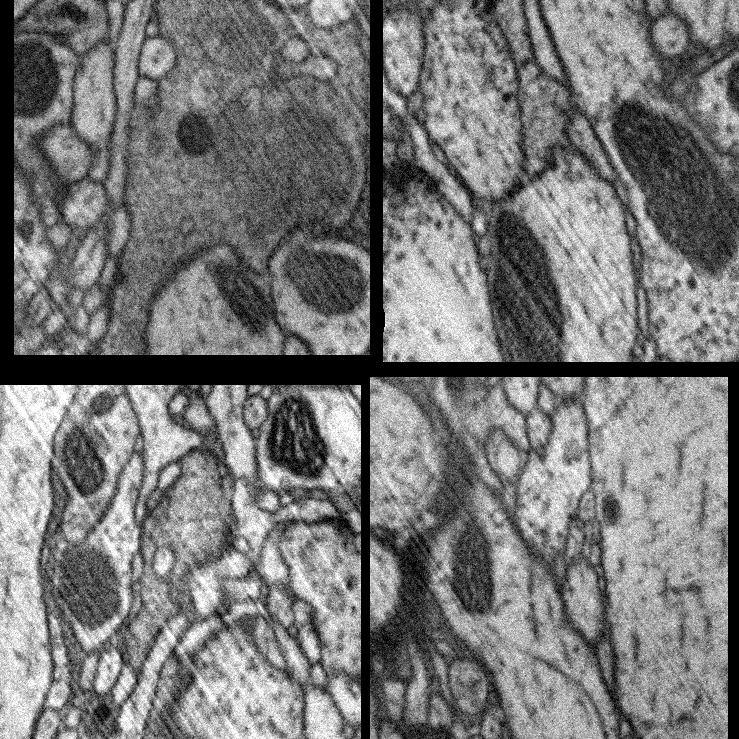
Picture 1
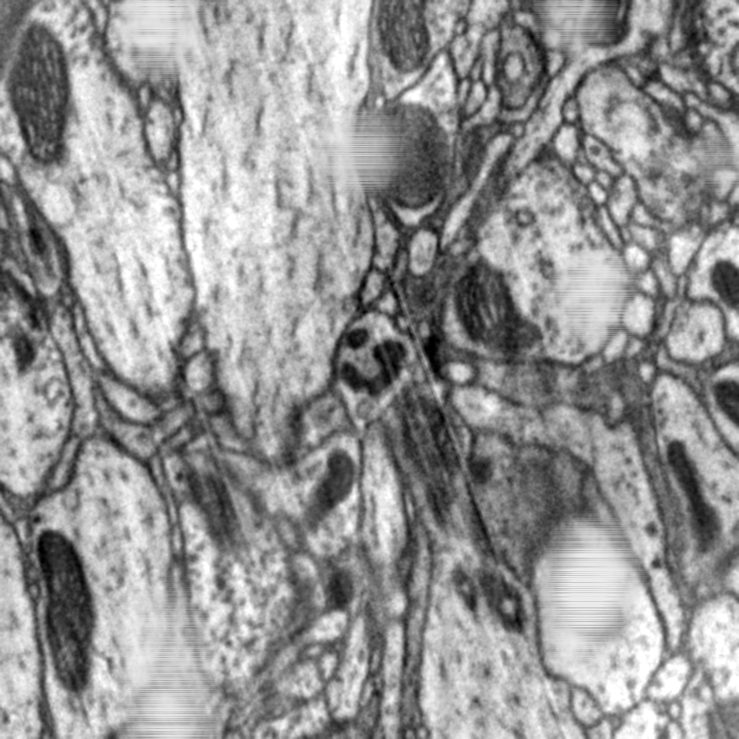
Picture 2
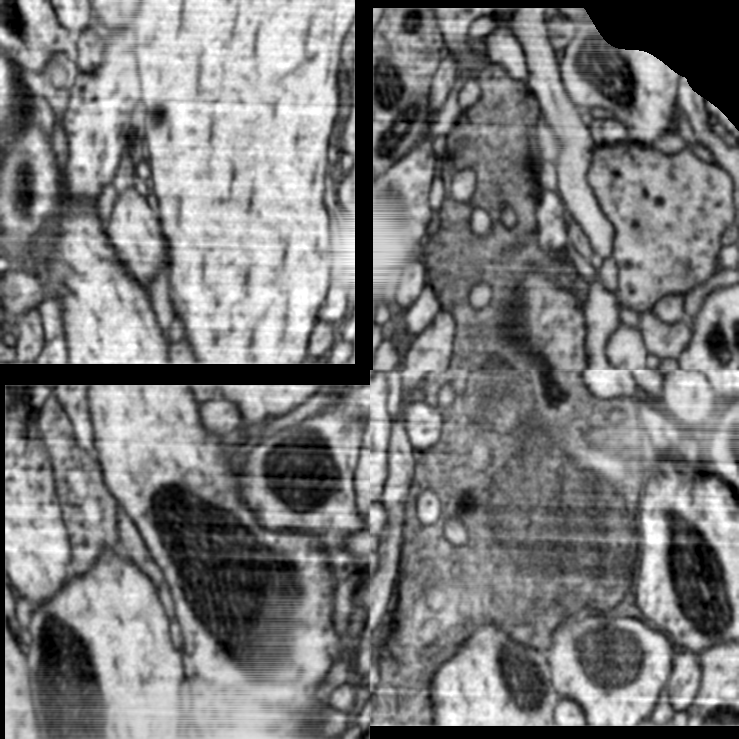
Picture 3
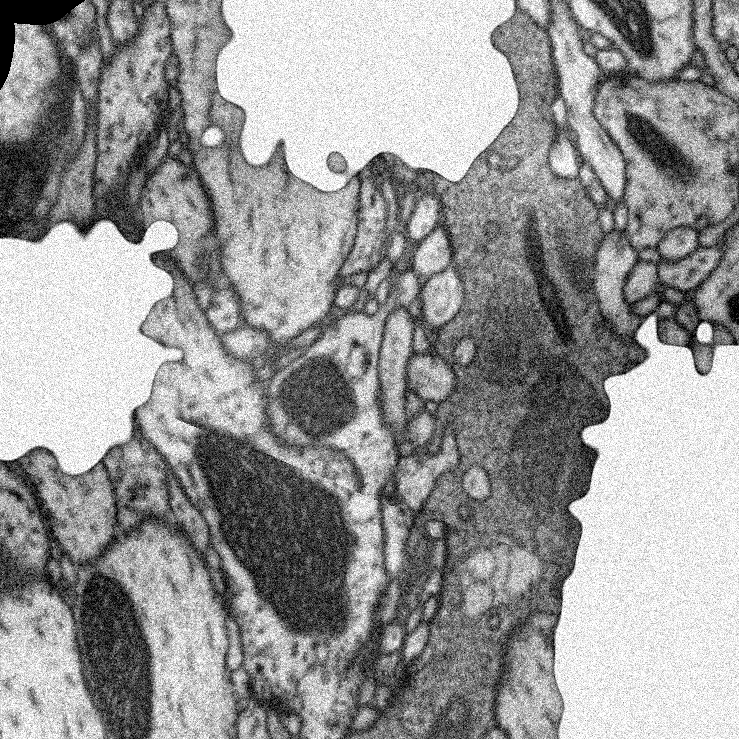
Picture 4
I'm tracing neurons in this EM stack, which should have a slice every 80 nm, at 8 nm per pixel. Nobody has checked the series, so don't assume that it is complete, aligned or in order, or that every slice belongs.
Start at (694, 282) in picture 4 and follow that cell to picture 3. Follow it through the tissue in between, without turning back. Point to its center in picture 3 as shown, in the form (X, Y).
(661, 340)

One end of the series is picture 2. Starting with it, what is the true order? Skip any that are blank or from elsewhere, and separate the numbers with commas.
2, 1, 3, 4

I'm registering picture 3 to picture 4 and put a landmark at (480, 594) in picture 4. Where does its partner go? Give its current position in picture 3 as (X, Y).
(433, 628)

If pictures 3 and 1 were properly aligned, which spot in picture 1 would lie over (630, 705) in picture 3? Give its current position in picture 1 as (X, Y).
(359, 336)

